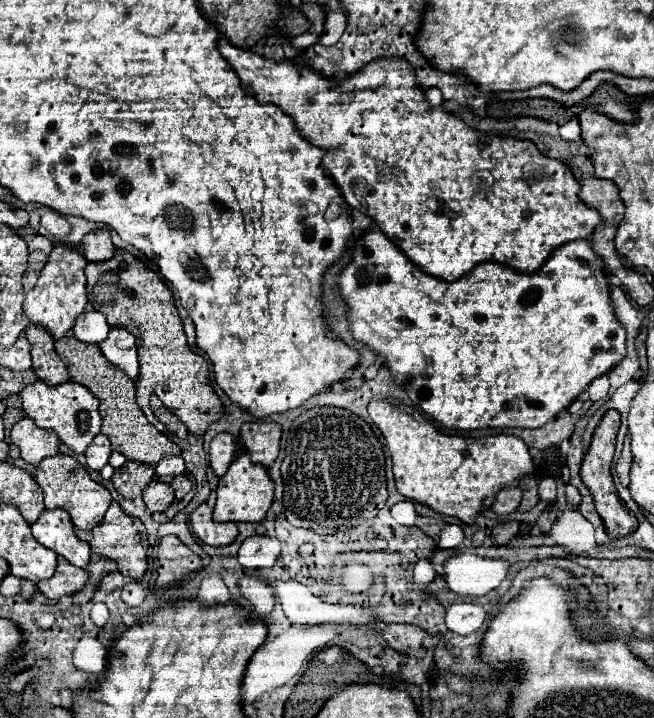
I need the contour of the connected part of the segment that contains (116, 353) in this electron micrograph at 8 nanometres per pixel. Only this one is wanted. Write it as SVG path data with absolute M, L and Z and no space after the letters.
M111 328L109 338L99 344L105 358L129 374L133 380L139 378L139 360L137 360L137 342L131 332L125 328Z

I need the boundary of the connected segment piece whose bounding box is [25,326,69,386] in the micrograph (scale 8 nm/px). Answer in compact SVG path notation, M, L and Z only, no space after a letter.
M29 326L25 332L29 344L31 344L31 356L33 356L33 372L49 386L57 386L69 380L67 366L61 362L53 348L53 338L49 332L41 326Z

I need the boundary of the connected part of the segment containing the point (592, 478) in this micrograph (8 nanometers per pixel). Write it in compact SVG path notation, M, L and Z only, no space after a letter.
M607 410L603 414L599 426L593 432L591 446L589 446L589 450L583 458L583 464L581 464L581 478L583 478L585 486L591 490L593 498L595 498L597 512L603 518L609 536L613 536L613 538L623 538L623 536L627 536L629 532L633 532L637 528L637 518L621 502L621 498L617 494L617 488L613 484L613 478L611 478L611 460L613 460L613 454L615 454L615 438L617 438L619 426L621 426L621 414L617 410Z

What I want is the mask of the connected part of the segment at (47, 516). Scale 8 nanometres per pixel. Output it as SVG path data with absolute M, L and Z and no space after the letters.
M43 510L39 520L31 526L31 532L39 544L55 550L77 568L87 568L91 546L75 536L71 518L65 510Z

